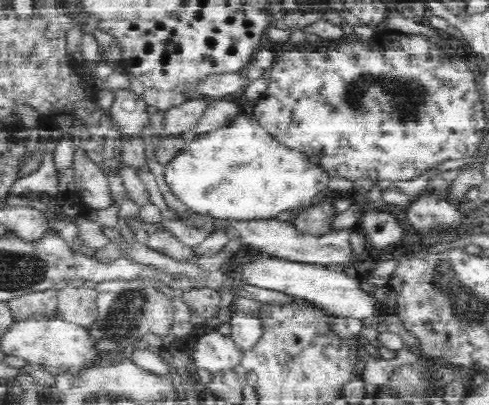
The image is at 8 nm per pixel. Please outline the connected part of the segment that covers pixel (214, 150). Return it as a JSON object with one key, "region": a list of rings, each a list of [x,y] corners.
{"region":[[[237,116],[229,126],[199,135],[163,168],[163,176],[173,194],[191,210],[214,218],[235,218],[244,221],[275,219],[281,212],[309,208],[315,197],[327,190],[331,175],[323,166],[313,164],[302,150],[291,150],[277,142],[253,116]]]}

